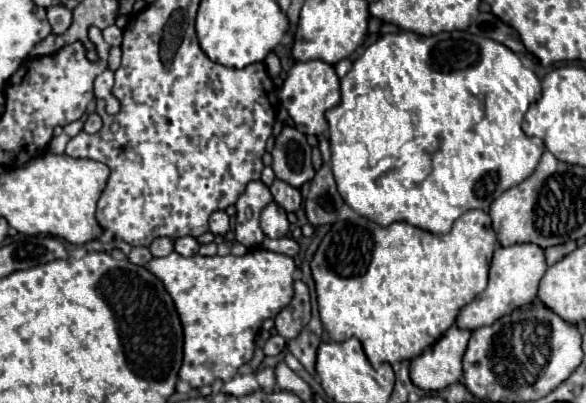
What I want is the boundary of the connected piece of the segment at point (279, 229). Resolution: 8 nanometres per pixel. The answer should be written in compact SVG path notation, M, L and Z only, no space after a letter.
M268 204L264 210L262 210L262 216L260 216L260 228L262 232L268 236L268 238L282 238L286 236L288 232L288 218L286 218L286 212L278 206L278 204Z

